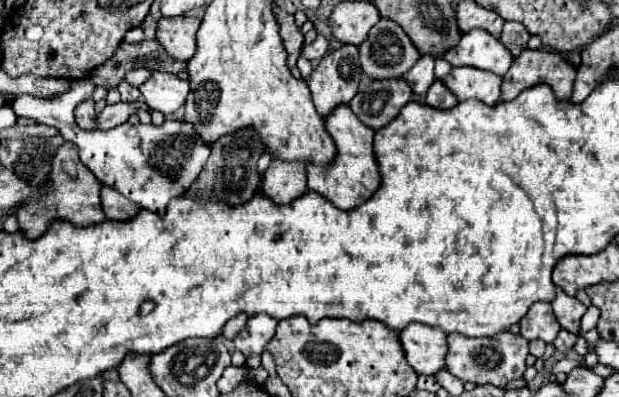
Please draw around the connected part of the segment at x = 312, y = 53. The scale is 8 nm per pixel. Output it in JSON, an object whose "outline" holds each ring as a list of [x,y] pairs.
{"outline":[[[317,35],[317,39],[315,39],[313,43],[303,45],[301,55],[303,55],[305,59],[321,59],[327,51],[329,51],[329,43],[327,43],[327,39],[325,39],[323,35]]]}

